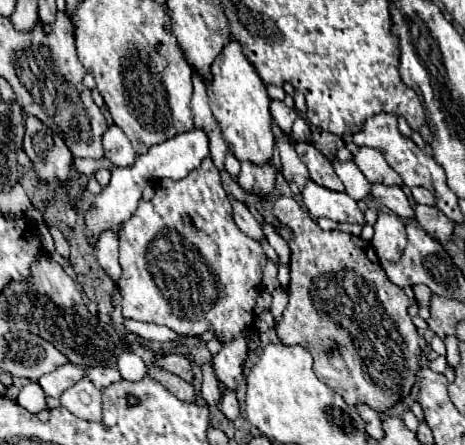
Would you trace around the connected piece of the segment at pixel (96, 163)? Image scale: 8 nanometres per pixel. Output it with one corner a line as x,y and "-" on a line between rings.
77,158
73,166
75,166
81,174
85,174
85,176
93,176
99,168
109,168
109,170
115,170
115,168
117,168
117,166
115,166
111,160
107,160
107,158
99,158
99,160
91,160
91,158
81,160
81,158

